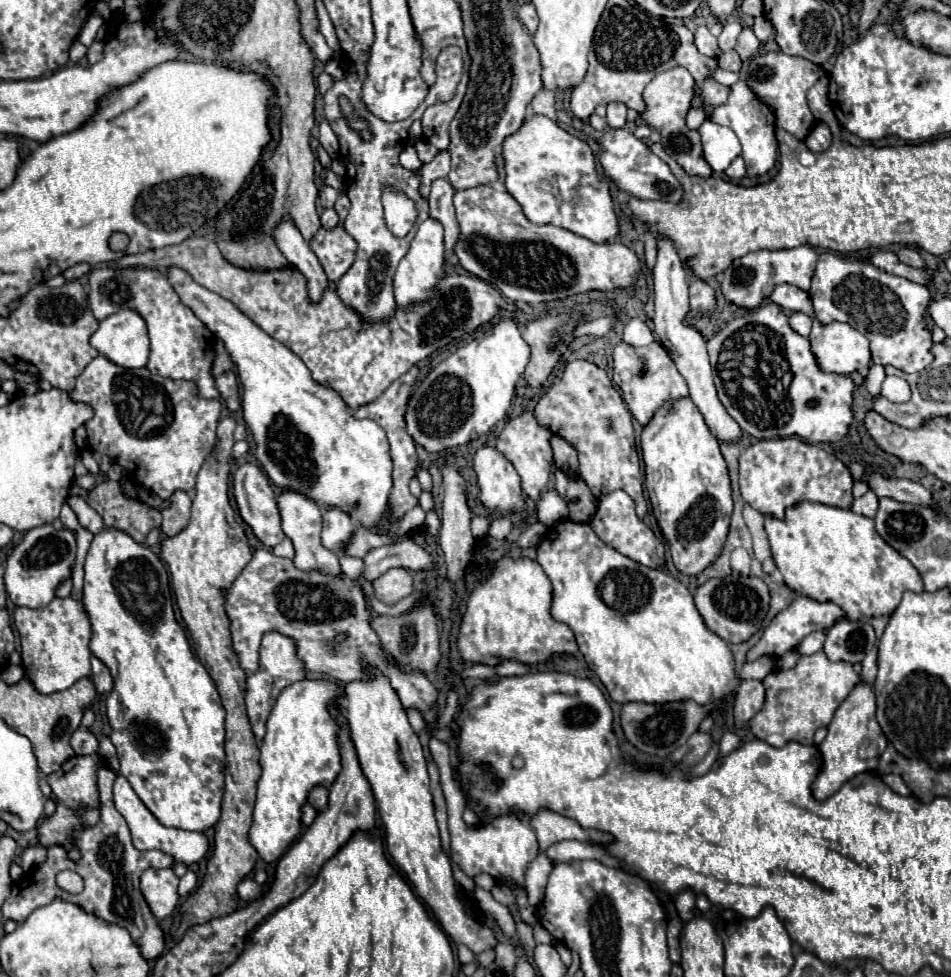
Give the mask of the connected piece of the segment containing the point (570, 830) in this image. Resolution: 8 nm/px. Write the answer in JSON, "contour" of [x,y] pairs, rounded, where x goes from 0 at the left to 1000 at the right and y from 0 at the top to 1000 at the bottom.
{"contour":[[[566,830],[562,836],[551,836],[551,834],[545,834],[547,838],[553,838],[559,849],[564,851],[564,857],[566,857],[566,863],[568,863],[568,873],[574,873],[574,869],[587,861],[593,861],[593,859],[606,859],[606,861],[618,861],[618,863],[639,863],[644,861],[641,855],[637,853],[631,853],[631,851],[616,851],[612,849],[606,840],[593,836],[593,834],[587,834],[583,830]]]}

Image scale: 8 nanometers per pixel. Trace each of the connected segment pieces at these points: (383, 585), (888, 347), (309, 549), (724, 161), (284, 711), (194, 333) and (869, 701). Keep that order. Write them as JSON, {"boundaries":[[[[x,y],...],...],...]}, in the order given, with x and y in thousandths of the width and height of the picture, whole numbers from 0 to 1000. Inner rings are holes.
{"boundaries":[[[[408,582],[402,586],[395,595],[391,595],[393,611],[400,613],[402,617],[416,617],[423,611],[429,611],[433,607],[433,589],[429,582]]],[[[864,259],[854,284],[852,304],[862,331],[869,333],[873,329],[890,329],[915,347],[919,372],[940,374],[951,382],[970,380],[980,372],[980,345],[974,331],[978,310],[976,294],[951,284],[927,279],[919,271],[904,265],[887,267],[875,259]],[[970,369],[976,372],[970,374]]],[[[294,501],[292,521],[297,527],[297,544],[301,546],[303,552],[307,552],[309,562],[311,562],[309,578],[313,582],[339,582],[339,584],[349,586],[349,589],[358,586],[355,568],[341,562],[336,556],[336,544],[339,544],[336,517],[332,517],[332,513],[324,513],[324,509],[320,509],[320,505],[307,505],[307,501]]],[[[742,122],[734,136],[738,140],[740,163],[753,177],[759,177],[778,159],[778,144],[770,132]]],[[[318,695],[301,705],[297,705],[294,713],[290,715],[290,722],[286,724],[286,730],[280,740],[280,754],[273,765],[273,785],[275,785],[275,795],[271,799],[271,816],[267,824],[267,842],[263,849],[263,863],[271,871],[271,875],[280,883],[292,881],[303,867],[315,857],[318,849],[318,826],[324,820],[324,812],[332,806],[339,803],[343,808],[349,806],[353,795],[358,793],[360,787],[360,771],[358,771],[358,748],[360,742],[349,734],[347,724],[355,720],[360,713],[360,705],[355,699],[345,697],[345,695]]],[[[103,273],[95,277],[95,300],[93,310],[103,329],[126,316],[143,316],[154,333],[158,343],[158,367],[156,378],[170,386],[181,388],[202,388],[208,394],[210,406],[229,408],[231,402],[225,396],[225,386],[221,382],[225,367],[225,343],[219,335],[202,320],[200,314],[191,312],[183,294],[177,290],[175,281],[166,275],[118,275]]],[[[904,695],[898,701],[898,705],[892,709],[892,713],[879,726],[877,736],[871,742],[871,752],[860,765],[864,771],[866,783],[864,783],[860,797],[854,803],[856,816],[864,820],[864,818],[873,816],[875,812],[879,812],[900,791],[921,789],[925,771],[930,771],[932,760],[934,758],[921,738],[921,713],[919,713],[917,701],[913,701]]]]}

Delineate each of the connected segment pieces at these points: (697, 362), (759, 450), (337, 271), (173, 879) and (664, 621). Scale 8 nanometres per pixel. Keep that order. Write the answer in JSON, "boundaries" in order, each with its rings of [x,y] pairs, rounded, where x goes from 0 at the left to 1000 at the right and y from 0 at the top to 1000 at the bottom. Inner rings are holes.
{"boundaries":[[[[696,238],[690,241],[692,245],[692,261],[690,261],[690,271],[688,271],[688,339],[694,347],[694,353],[698,353],[707,365],[707,369],[711,372],[715,384],[721,388],[723,398],[726,398],[726,408],[730,410],[730,415],[736,419],[736,423],[740,425],[747,441],[761,451],[776,451],[780,445],[778,435],[763,423],[761,415],[757,412],[757,408],[753,406],[753,396],[749,390],[749,380],[747,380],[747,372],[744,372],[744,361],[742,361],[742,349],[740,345],[719,333],[719,324],[723,320],[723,290],[721,290],[721,275],[717,271],[715,261],[711,259],[709,247]]],[[[837,447],[829,449],[810,449],[810,451],[797,451],[793,455],[782,458],[778,464],[778,503],[784,515],[789,515],[793,521],[799,525],[812,525],[814,529],[822,531],[824,521],[841,515],[841,513],[858,513],[866,517],[877,517],[877,519],[894,519],[896,517],[896,484],[894,480],[875,464],[869,464],[864,458],[845,453]]],[[[336,232],[326,253],[336,265],[345,286],[351,290],[368,275],[374,259],[374,247],[360,232],[353,232],[349,236]]],[[[154,889],[147,910],[164,941],[175,941],[187,924],[187,898],[181,889]]],[[[599,531],[574,544],[566,558],[566,576],[580,595],[580,632],[604,646],[618,683],[625,685],[648,720],[700,720],[717,715],[742,720],[747,715],[757,718],[772,707],[776,699],[772,691],[772,672],[763,656],[740,640],[740,634],[728,617],[726,605],[713,593],[656,570],[633,556],[618,535],[604,535]],[[639,593],[644,595],[644,619],[639,619],[633,609],[633,597]]]]}

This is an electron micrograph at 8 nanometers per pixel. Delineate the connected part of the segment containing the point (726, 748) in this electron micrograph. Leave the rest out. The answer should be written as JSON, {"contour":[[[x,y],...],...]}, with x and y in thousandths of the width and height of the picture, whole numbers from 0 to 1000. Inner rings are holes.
{"contour":[[[763,748],[759,752],[759,756],[757,756],[757,775],[766,773],[768,769],[772,769],[776,763],[778,763],[778,754],[774,750],[770,750],[770,748]]]}

